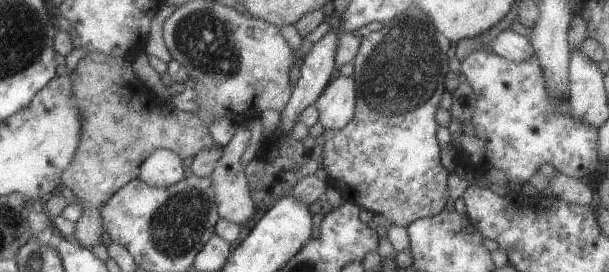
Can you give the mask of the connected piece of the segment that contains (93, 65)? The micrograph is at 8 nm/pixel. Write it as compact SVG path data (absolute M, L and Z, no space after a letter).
M88 52L80 57L71 71L70 93L76 99L76 109L80 111L80 143L72 161L60 175L60 188L68 188L80 201L82 212L76 221L71 240L81 247L90 247L101 243L103 233L100 218L100 205L108 201L118 189L137 178L138 167L146 157L156 149L168 149L183 160L196 156L202 149L221 147L214 143L207 127L196 113L176 109L167 99L158 98L144 83L141 83L131 68L131 62L120 56L107 56L100 52Z

